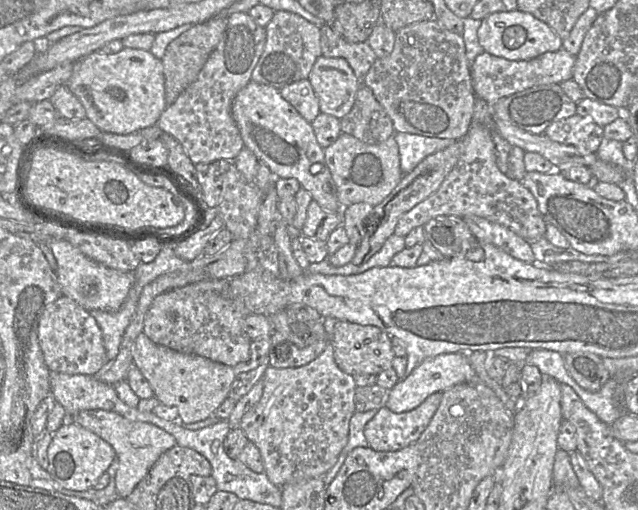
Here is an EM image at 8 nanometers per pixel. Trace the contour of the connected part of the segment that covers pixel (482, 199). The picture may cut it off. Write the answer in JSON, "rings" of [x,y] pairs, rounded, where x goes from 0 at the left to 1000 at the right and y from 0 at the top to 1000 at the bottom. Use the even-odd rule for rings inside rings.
{"rings":[[[740,237],[723,275],[727,296],[715,325],[679,380],[625,429],[618,459],[635,465],[649,447],[663,445],[687,424],[726,427],[743,422],[799,449],[829,476],[851,467],[857,437],[843,412],[837,384],[813,353],[798,349],[779,325],[773,259],[763,247]]]}

